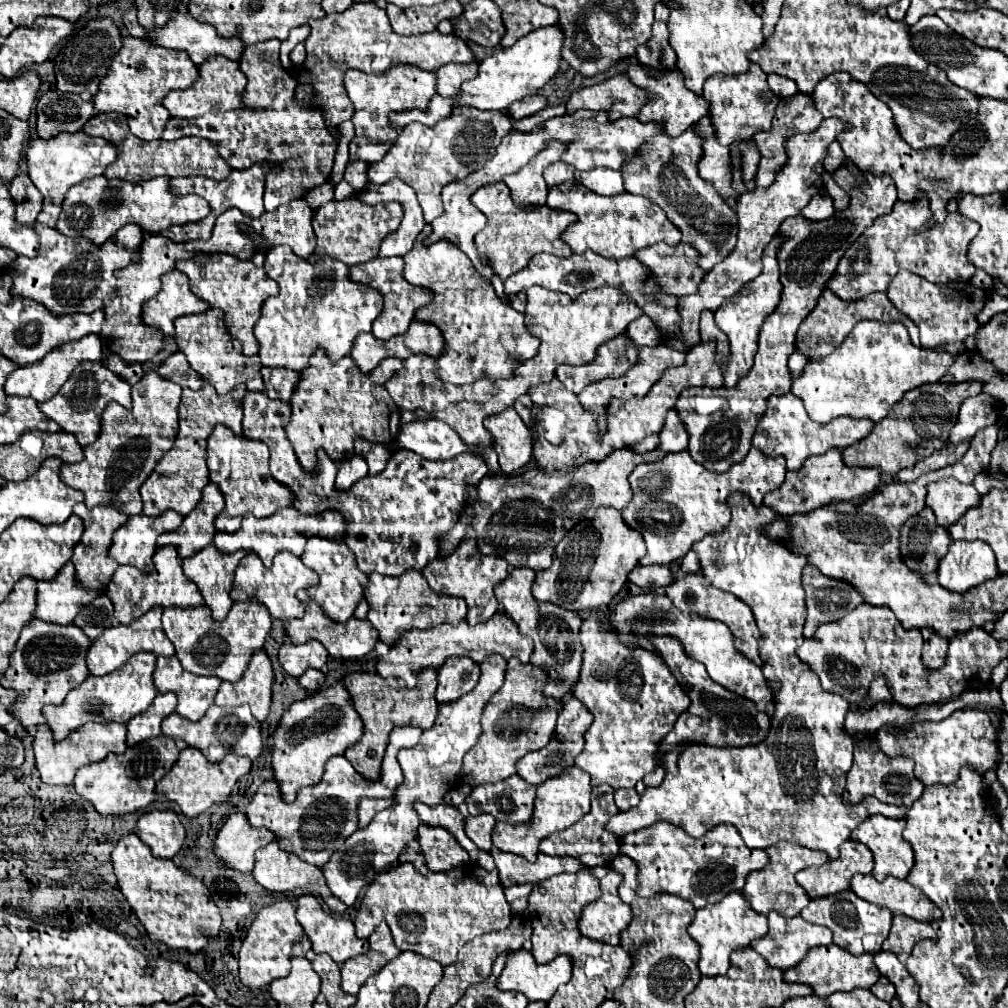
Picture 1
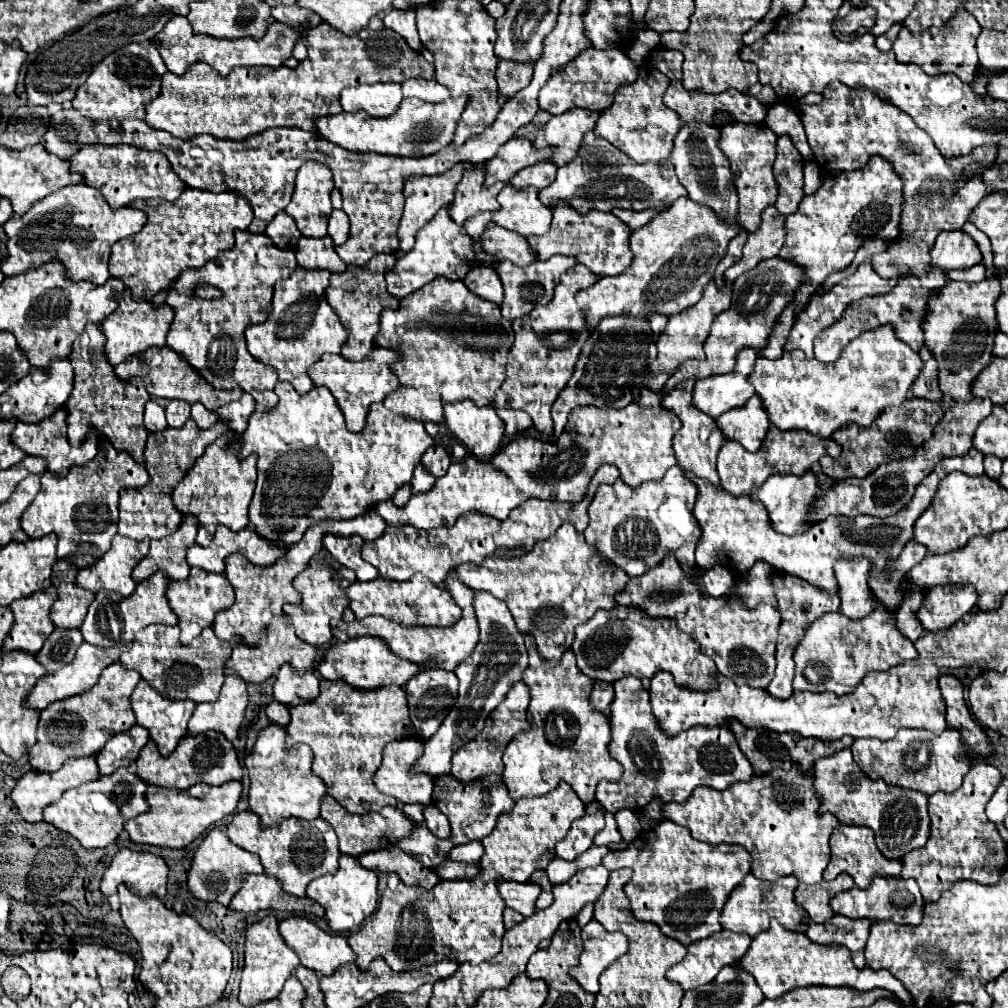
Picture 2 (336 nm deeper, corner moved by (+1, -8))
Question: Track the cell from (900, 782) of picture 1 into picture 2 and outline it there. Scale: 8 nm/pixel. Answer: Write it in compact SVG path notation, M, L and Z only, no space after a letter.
M841 749L829 757L821 757L813 765L813 787L819 799L819 813L835 815L843 825L869 827L875 833L875 843L883 857L903 859L907 853L925 847L929 839L929 813L927 795L911 789L899 789L883 785L883 781L871 781L855 765L851 749Z

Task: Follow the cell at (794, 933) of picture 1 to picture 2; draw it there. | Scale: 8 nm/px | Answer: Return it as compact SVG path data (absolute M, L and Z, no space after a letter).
M771 921L771 927L751 941L749 951L741 959L741 967L755 977L767 999L777 999L791 989L811 985L851 987L857 991L871 991L879 987L887 989L889 993L895 993L895 997L899 997L903 1005L911 1005L911 997L907 997L907 991L903 989L903 985L899 985L899 979L895 979L891 973L875 971L869 965L857 969L853 965L849 949L823 949L813 941L807 941L807 935L803 933L787 933L787 929L783 929L777 921Z

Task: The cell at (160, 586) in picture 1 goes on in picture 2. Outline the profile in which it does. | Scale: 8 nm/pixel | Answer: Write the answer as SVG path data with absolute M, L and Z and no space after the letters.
M163 573L151 575L147 581L139 583L135 593L131 597L119 597L117 593L97 593L93 603L89 605L87 617L79 631L83 633L83 639L91 645L99 647L115 647L115 645L125 645L133 641L133 635L147 625L161 623L161 625L177 625L175 613L171 613L171 607L167 605L165 589L169 581L163 577Z

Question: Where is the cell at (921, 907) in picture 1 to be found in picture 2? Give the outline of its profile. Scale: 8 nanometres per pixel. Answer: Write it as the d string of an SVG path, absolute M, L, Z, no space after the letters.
M875 877L873 883L867 889L849 889L831 899L833 913L845 915L849 919L861 919L867 917L869 921L893 921L897 925L919 925L923 917L923 897L919 893L919 887L913 879L901 879L901 877Z

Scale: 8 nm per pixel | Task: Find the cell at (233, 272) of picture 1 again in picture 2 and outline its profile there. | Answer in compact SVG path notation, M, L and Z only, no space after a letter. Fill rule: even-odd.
M237 231L233 249L219 253L203 269L187 269L187 273L169 287L165 303L173 309L175 317L167 333L167 347L185 357L213 389L241 389L253 395L257 411L275 409L279 401L273 391L277 373L247 353L243 331L253 323L267 321L275 281L289 277L295 269L297 261L293 251L275 247L263 233L253 235L249 231ZM199 281L215 285L223 291L223 297L219 297L219 301L199 301L199 297L191 297L191 285L199 285Z

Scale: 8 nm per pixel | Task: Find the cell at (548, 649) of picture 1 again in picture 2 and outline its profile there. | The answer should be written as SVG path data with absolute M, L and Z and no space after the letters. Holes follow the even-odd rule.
M531 645L529 667L523 673L523 683L531 693L527 709L531 731L515 735L505 747L505 769L501 781L507 787L509 797L513 801L523 797L539 797L565 781L583 803L595 801L595 787L601 781L619 781L623 767L609 755L609 719L589 703L593 681L585 673L579 673L571 649L563 655L563 661L543 661L535 645ZM561 719L569 731L555 731Z

